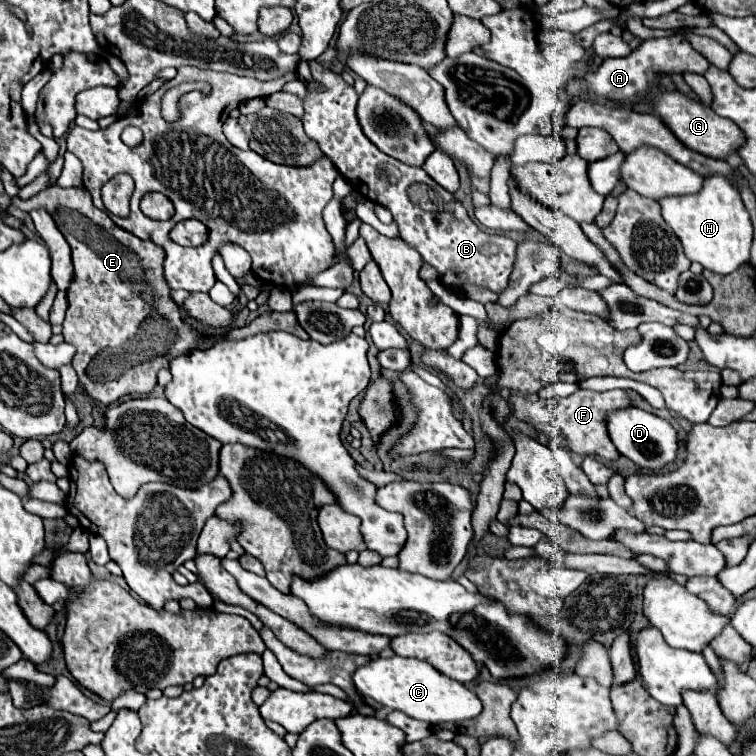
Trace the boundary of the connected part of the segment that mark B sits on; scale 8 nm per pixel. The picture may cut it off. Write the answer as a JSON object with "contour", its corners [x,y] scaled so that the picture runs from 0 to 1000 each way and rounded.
{"contour":[[[410,82],[415,116],[407,116],[402,130],[399,164],[423,198],[439,212],[444,225],[463,241],[463,246],[481,262],[516,275],[532,317],[550,328],[561,347],[579,357],[587,378],[595,384],[611,376],[632,376],[653,386],[669,381],[680,339],[683,320],[664,310],[638,307],[619,286],[616,275],[587,249],[579,249],[558,222],[540,220],[524,209],[511,206],[484,185],[474,169],[468,153],[468,138],[474,135],[471,119],[455,108],[455,103],[439,93],[431,93],[423,82]]]}

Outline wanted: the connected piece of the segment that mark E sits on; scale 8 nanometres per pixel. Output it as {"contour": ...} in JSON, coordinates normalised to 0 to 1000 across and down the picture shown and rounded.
{"contour":[[[66,243],[40,265],[19,262],[16,272],[32,280],[61,275],[95,328],[98,370],[87,386],[90,410],[82,442],[87,452],[101,458],[95,484],[119,526],[151,534],[167,521],[201,519],[206,492],[222,487],[230,471],[246,468],[267,452],[267,444],[241,423],[235,405],[222,392],[225,381],[214,365],[214,328],[146,294],[143,283],[122,272],[111,249]]]}

